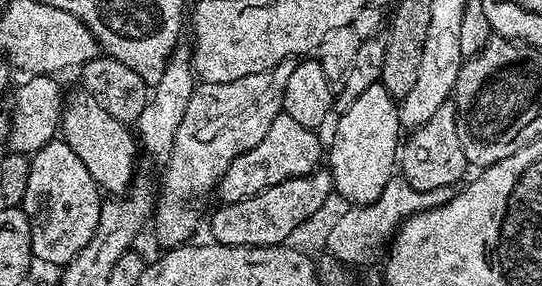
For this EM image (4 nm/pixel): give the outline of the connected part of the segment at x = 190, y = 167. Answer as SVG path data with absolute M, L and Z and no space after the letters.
M294 59L282 60L267 72L249 74L249 78L237 78L237 82L200 83L196 87L193 98L189 98L189 106L185 109L185 118L181 118L181 126L177 126L177 138L173 142L171 155L165 160L167 169L163 172L163 189L158 189L157 192L153 228L155 224L155 240L160 244L160 249L182 248L192 239L191 235L199 228L199 212L195 209L194 200L201 199L206 192L214 193L233 158L253 150L253 146L257 146L257 142L269 134L273 118L282 113L285 82L289 82L289 74L293 74L295 65Z

